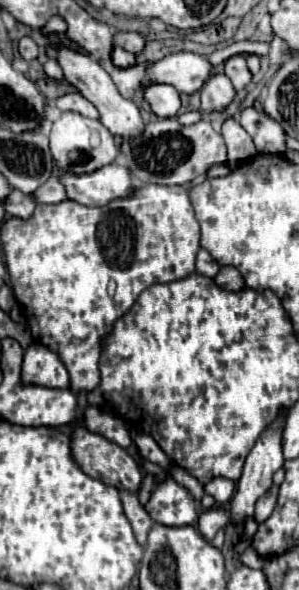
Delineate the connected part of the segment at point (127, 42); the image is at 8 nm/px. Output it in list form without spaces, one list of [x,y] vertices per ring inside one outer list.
[[[119,32],[117,38],[115,38],[115,44],[121,46],[123,50],[127,50],[127,52],[139,54],[145,46],[145,38],[139,32]]]

